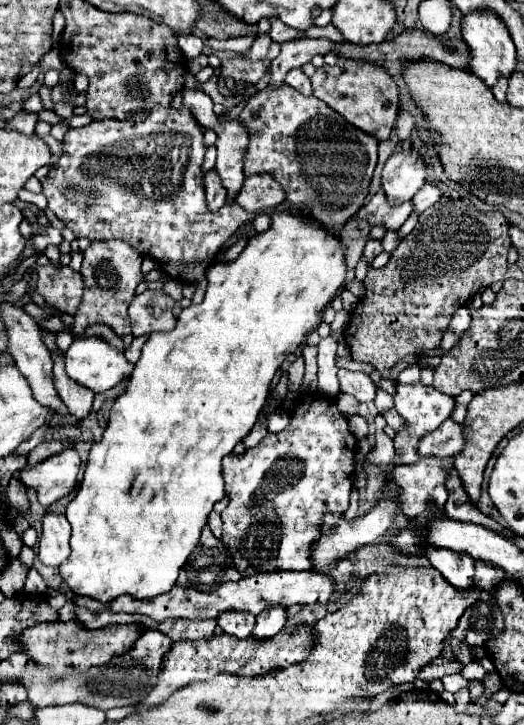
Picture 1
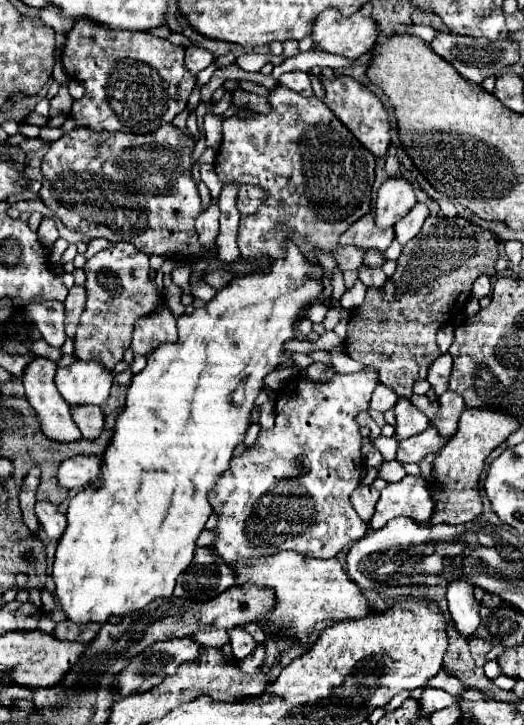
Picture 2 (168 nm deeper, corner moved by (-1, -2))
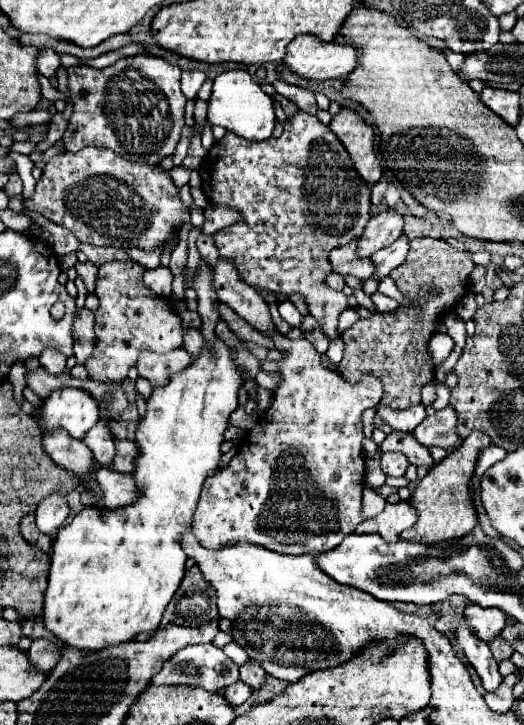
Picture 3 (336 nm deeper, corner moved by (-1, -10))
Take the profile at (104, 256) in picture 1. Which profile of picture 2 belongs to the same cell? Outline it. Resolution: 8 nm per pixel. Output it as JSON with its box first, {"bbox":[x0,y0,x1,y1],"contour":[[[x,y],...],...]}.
{"bbox":[74,241,160,369],"contour":[[[118,241],[110,249],[90,257],[84,265],[84,273],[88,301],[74,337],[76,357],[84,361],[94,359],[108,369],[114,369],[114,365],[122,361],[124,351],[130,347],[132,329],[138,315],[148,315],[154,311],[154,307],[158,307],[160,293],[148,277],[148,255],[126,241]]]}

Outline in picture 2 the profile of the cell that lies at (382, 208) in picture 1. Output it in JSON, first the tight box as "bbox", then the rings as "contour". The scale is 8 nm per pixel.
{"bbox":[340,211,394,251],"contour":[[[370,211],[368,215],[352,223],[352,227],[342,235],[340,245],[356,245],[362,249],[386,251],[392,241],[394,241],[394,229],[388,227],[388,231],[382,231],[374,223],[374,211]]]}

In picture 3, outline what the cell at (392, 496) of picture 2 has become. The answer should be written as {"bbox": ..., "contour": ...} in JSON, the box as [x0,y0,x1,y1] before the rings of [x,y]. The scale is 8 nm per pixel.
{"bbox":[354,501,418,541],"contour":[[[400,501],[396,505],[386,503],[386,509],[376,515],[374,519],[364,519],[360,523],[358,529],[354,529],[354,533],[376,533],[382,535],[382,539],[386,541],[396,541],[398,535],[412,527],[418,519],[418,513],[414,511],[414,507],[408,501]]]}

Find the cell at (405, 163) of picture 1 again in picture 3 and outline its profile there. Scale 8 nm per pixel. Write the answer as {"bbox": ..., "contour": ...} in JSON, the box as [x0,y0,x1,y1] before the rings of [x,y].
{"bbox":[356,211,404,259],"contour":[[[382,211],[376,217],[372,217],[366,225],[366,231],[358,237],[358,249],[356,255],[360,259],[368,259],[374,255],[374,251],[380,251],[382,247],[388,247],[402,235],[404,219],[402,215],[394,211]]]}

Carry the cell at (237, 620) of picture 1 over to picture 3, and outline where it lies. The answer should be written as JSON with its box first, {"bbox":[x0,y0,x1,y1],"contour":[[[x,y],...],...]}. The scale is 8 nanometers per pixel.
{"bbox":[240,661,266,691],"contour":[[[250,661],[244,667],[240,667],[240,679],[248,687],[252,687],[252,691],[256,691],[256,689],[260,689],[264,685],[264,677],[266,677],[266,671],[256,661]]]}

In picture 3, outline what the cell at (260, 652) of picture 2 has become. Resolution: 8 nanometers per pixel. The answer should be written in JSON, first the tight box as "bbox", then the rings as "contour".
{"bbox":[224,681,252,707],"contour":[[[238,681],[238,683],[230,685],[230,687],[226,687],[224,695],[226,695],[226,699],[230,699],[230,705],[232,707],[240,707],[252,695],[252,689],[246,687],[246,683]]]}

